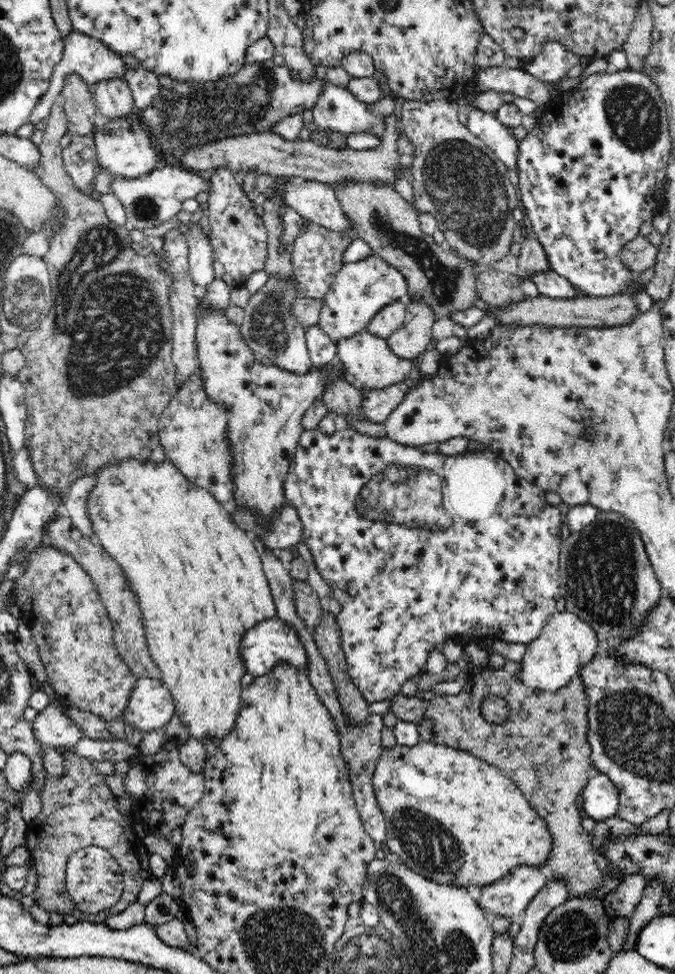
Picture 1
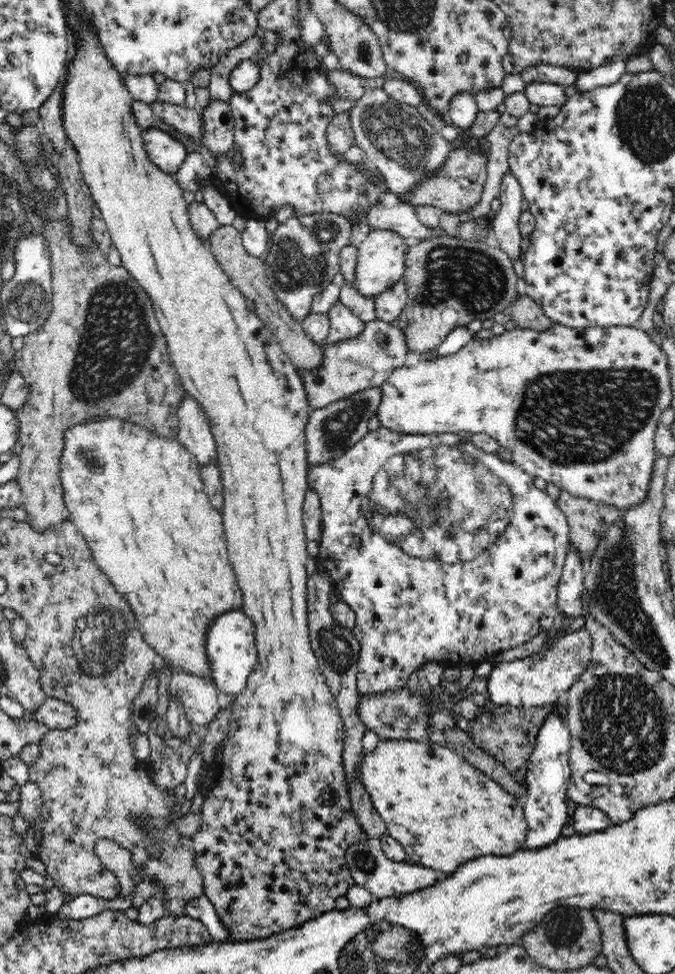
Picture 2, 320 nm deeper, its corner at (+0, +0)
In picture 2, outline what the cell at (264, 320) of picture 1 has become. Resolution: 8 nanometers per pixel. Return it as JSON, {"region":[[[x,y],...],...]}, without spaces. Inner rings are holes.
{"region":[[[326,212],[294,216],[284,224],[277,224],[269,252],[263,257],[266,281],[298,323],[312,313],[314,295],[322,292],[338,274],[340,252],[352,245],[352,226],[342,215]]]}

